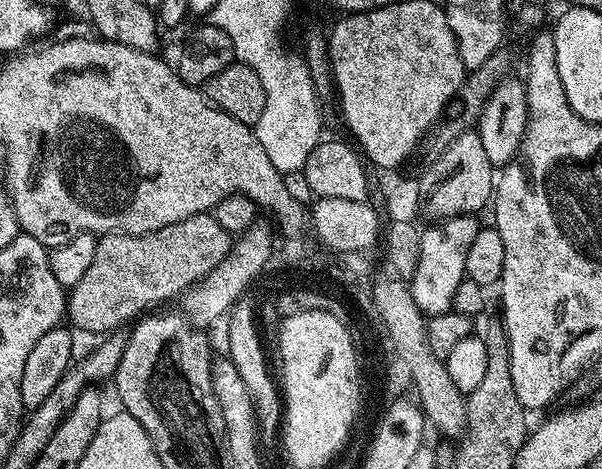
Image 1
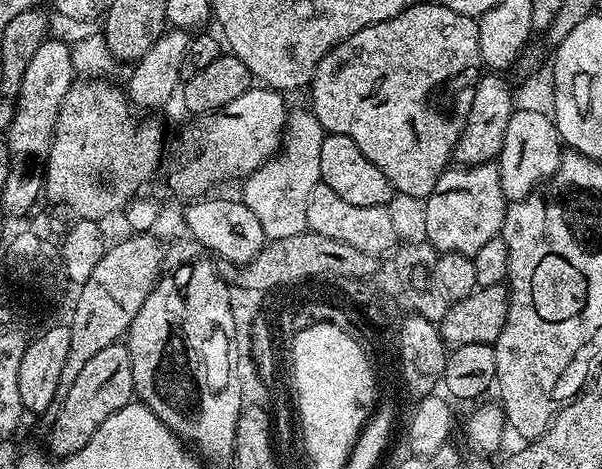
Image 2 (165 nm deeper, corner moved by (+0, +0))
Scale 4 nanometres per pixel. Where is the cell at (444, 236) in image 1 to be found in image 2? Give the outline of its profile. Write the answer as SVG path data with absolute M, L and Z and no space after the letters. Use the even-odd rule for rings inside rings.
M499 163L449 166L438 178L434 190L424 200L426 236L438 253L457 252L473 256L490 238L501 235L504 211L509 201L502 194Z

